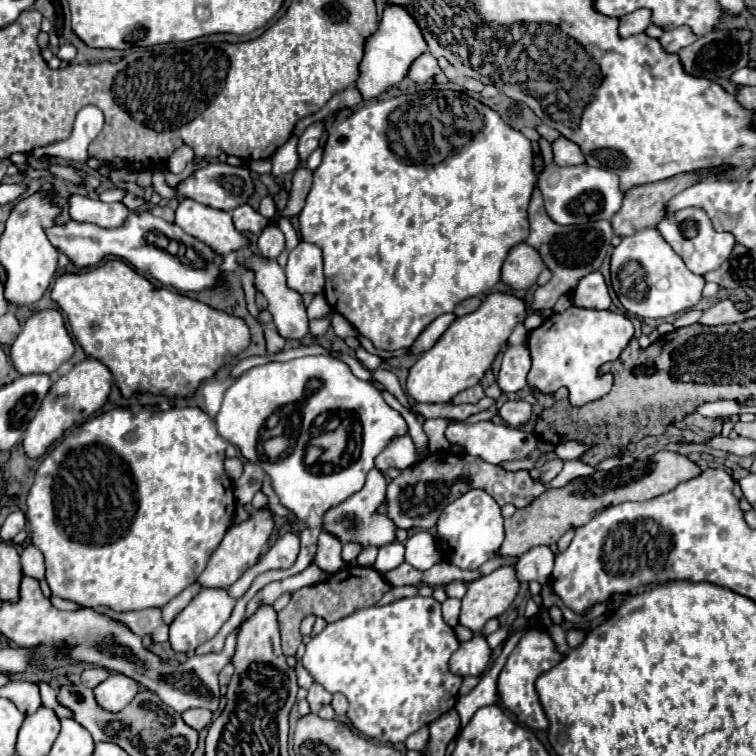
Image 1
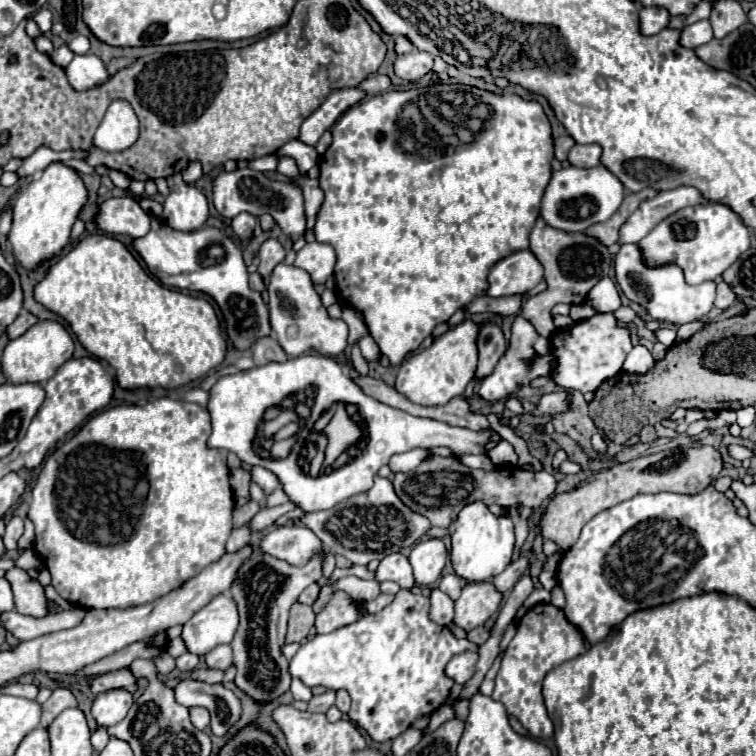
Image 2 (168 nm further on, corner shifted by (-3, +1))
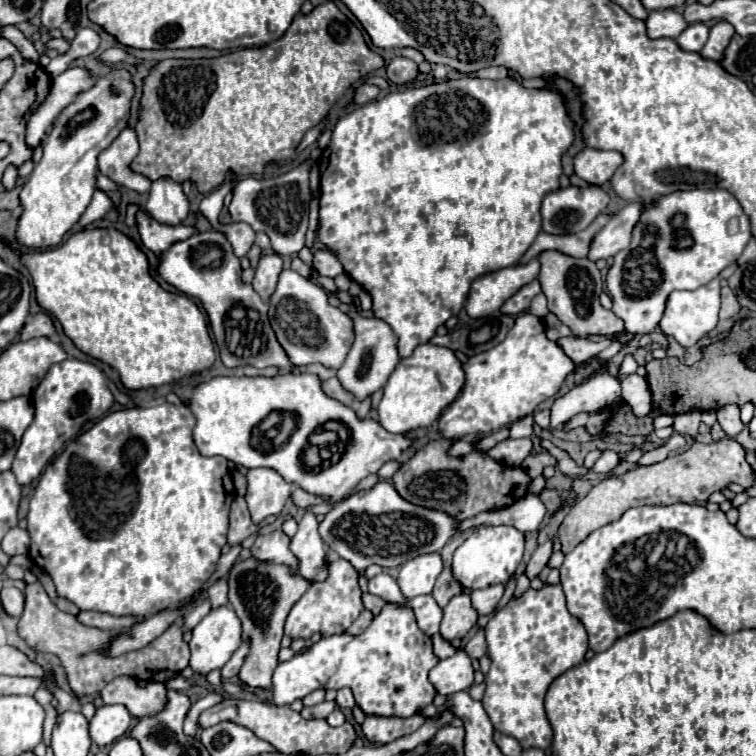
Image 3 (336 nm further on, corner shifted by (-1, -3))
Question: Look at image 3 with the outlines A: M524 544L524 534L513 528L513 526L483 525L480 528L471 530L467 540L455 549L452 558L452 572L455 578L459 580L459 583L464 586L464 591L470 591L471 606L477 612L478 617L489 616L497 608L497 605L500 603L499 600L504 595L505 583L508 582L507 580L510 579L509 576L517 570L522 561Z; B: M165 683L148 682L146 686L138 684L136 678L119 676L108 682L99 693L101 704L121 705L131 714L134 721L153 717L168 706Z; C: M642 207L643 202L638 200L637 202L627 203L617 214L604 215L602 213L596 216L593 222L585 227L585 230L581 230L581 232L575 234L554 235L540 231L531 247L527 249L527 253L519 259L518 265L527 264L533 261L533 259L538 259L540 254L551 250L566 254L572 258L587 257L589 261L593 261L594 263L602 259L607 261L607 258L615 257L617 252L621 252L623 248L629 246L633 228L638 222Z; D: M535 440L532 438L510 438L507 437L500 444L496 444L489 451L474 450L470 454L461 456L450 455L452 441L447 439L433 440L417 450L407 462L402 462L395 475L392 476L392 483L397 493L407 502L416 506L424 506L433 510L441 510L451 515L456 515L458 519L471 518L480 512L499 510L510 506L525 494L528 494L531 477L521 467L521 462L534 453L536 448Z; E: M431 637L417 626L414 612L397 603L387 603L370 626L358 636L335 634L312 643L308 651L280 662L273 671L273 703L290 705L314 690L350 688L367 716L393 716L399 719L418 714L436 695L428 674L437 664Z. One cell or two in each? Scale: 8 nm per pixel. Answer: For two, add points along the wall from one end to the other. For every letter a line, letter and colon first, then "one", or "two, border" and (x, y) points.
A: two, border (504, 585), (502, 583), (492, 584), (470, 591)
B: one
C: two, border (610, 215), (608, 220), (590, 240), (586, 256)
D: two, border (484, 452), (503, 465), (519, 467)
E: one

